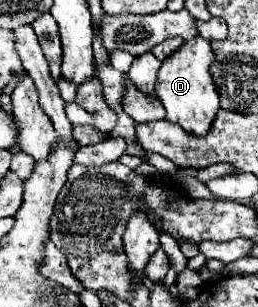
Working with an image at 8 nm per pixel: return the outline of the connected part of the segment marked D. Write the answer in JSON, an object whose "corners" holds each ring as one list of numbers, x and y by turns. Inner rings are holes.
{"corners":[[196,36,184,40,184,44,162,62,162,68,158,72,160,80,158,80,156,96,166,108,166,120,180,124,190,134,198,134,198,136,206,134,206,130,210,130,216,112,220,110,218,90,210,74,212,64,214,64,214,52,210,44,204,38]]}

